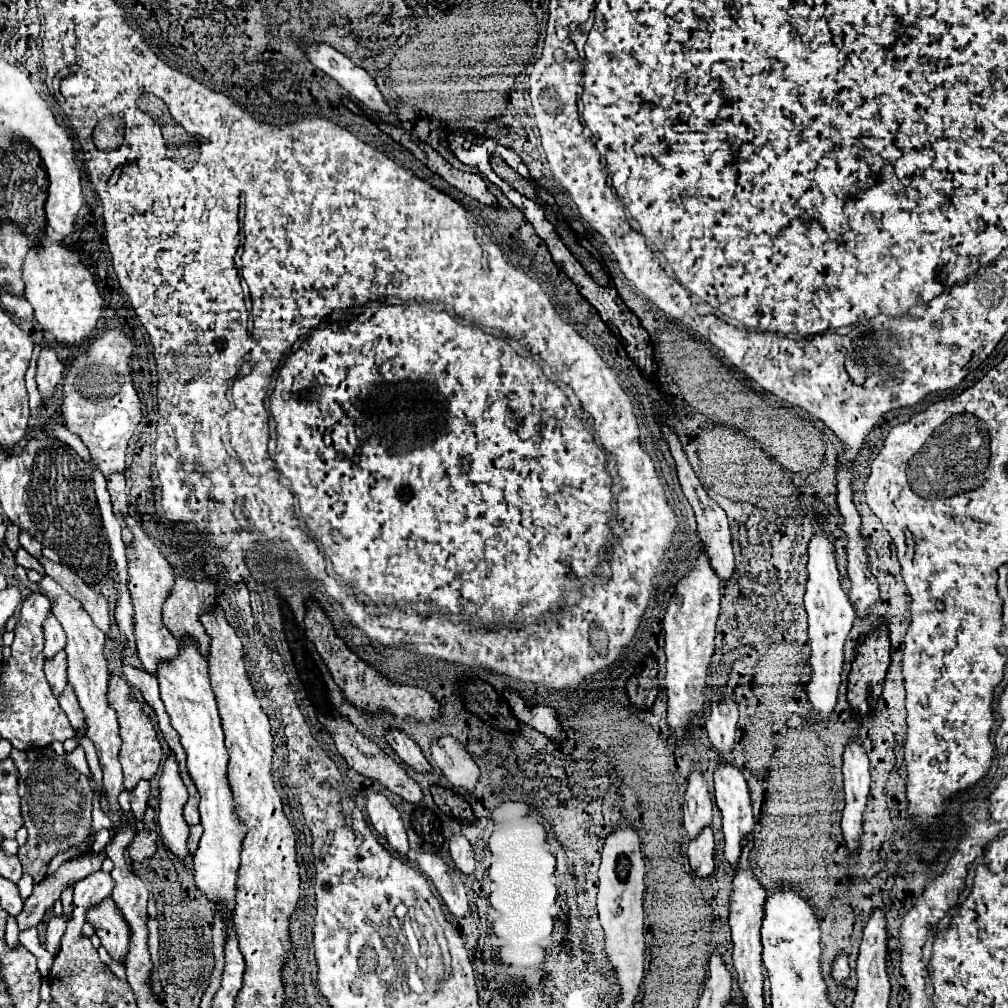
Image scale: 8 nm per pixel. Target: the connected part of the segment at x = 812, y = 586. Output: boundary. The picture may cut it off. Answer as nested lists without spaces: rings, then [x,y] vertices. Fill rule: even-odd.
[[[819,531],[809,543],[807,569],[809,569],[809,579],[805,593],[805,609],[809,615],[809,647],[811,647],[809,665],[813,667],[813,679],[807,685],[807,695],[809,695],[809,703],[815,709],[815,717],[819,721],[827,721],[829,713],[837,703],[837,689],[843,669],[843,643],[855,621],[855,609],[851,609],[851,603],[847,601],[847,593],[841,589],[833,545],[825,531]]]

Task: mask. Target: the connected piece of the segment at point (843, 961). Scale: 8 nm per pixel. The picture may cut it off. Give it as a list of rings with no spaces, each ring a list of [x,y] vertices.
[[[841,955],[833,961],[833,977],[837,983],[843,983],[849,977],[849,963],[847,963],[847,955]]]

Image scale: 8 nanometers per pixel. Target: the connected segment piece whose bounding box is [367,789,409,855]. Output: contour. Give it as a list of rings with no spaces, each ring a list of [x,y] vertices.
[[[369,789],[367,791],[367,813],[369,813],[371,825],[389,843],[389,847],[401,855],[407,855],[409,851],[407,833],[405,833],[401,815],[391,805],[391,801],[383,793]]]

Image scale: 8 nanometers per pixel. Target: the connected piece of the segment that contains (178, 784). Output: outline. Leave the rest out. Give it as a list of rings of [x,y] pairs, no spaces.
[[[169,755],[161,775],[159,833],[163,837],[163,843],[183,861],[189,857],[189,849],[187,849],[189,825],[183,819],[185,801],[187,801],[187,789],[179,777],[179,767],[175,757]]]

